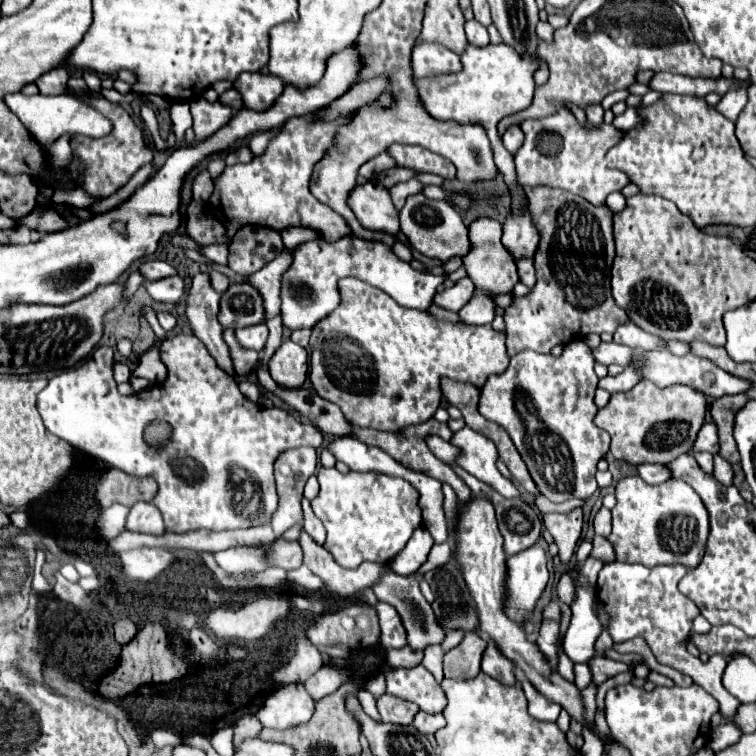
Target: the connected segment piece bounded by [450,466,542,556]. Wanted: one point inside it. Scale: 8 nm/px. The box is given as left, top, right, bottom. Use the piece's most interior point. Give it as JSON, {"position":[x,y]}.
{"position":[520,525]}

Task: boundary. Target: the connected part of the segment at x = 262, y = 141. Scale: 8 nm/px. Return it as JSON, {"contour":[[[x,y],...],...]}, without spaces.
{"contour":[[[274,128],[272,132],[260,132],[260,134],[256,134],[252,140],[250,140],[250,148],[252,148],[252,152],[256,154],[256,156],[264,153],[264,148],[268,148],[268,140],[272,140],[272,136],[276,136],[280,132],[280,128]]]}

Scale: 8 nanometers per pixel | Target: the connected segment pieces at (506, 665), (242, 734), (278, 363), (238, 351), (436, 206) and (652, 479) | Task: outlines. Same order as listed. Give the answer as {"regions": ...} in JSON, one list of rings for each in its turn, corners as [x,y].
{"regions":[[[[490,640],[484,650],[484,656],[482,656],[482,670],[488,676],[500,680],[502,684],[514,684],[510,660],[504,660],[504,656],[500,656],[500,652],[496,652],[496,644],[492,644]]],[[[254,714],[240,718],[240,720],[234,724],[234,746],[238,748],[240,742],[246,740],[246,738],[258,738],[260,732],[262,732],[262,728],[264,728],[262,722],[260,722]]],[[[292,340],[282,342],[268,362],[270,376],[282,388],[300,388],[308,376],[308,352]]],[[[224,330],[224,340],[226,340],[228,348],[230,348],[236,374],[238,376],[248,376],[256,368],[256,364],[258,364],[258,352],[240,348],[240,344],[238,344],[238,340],[234,336],[234,330]]],[[[424,194],[408,196],[400,210],[400,232],[408,238],[410,246],[424,256],[440,258],[442,262],[450,260],[452,256],[464,256],[470,250],[468,228],[462,222],[460,212],[448,204],[446,200],[432,200]]],[[[638,464],[636,470],[638,470],[638,476],[646,484],[660,484],[660,482],[664,482],[664,480],[670,478],[668,468],[664,468],[662,464]]]]}

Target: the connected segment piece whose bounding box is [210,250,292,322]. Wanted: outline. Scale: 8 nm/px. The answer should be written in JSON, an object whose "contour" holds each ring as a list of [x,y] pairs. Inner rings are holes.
{"contour":[[[283,250],[276,260],[266,264],[264,268],[260,268],[260,272],[254,272],[252,276],[240,276],[238,272],[232,272],[228,266],[218,266],[218,264],[210,264],[210,266],[222,272],[224,276],[228,276],[234,284],[240,284],[240,282],[254,284],[254,288],[260,292],[264,300],[264,314],[266,314],[264,322],[268,322],[280,312],[280,276],[286,272],[290,262],[292,262],[291,252]]]}

